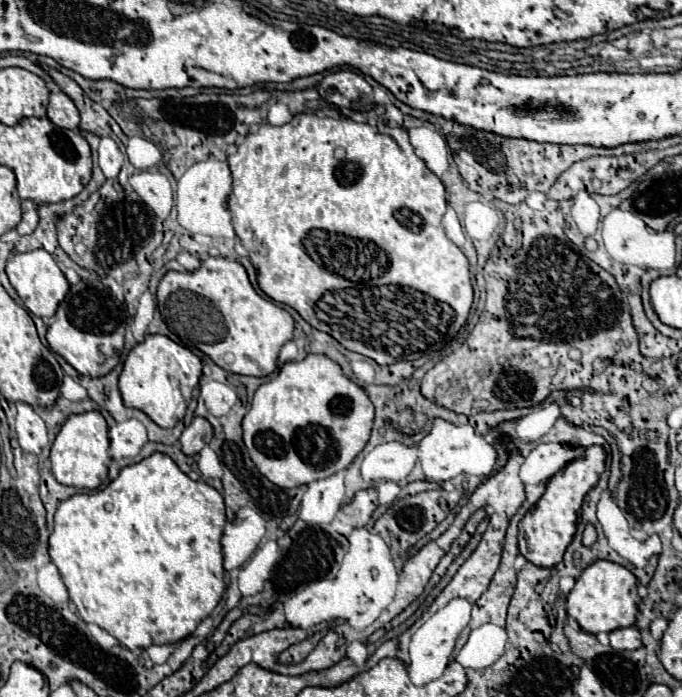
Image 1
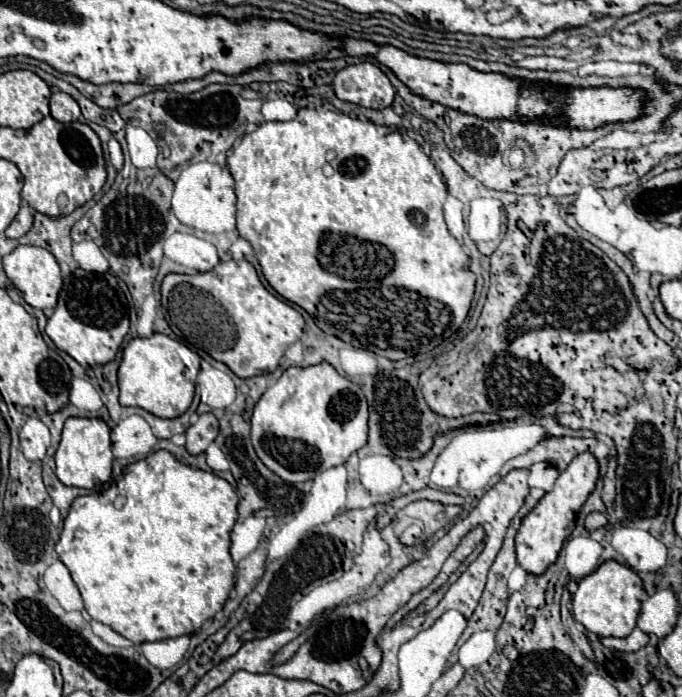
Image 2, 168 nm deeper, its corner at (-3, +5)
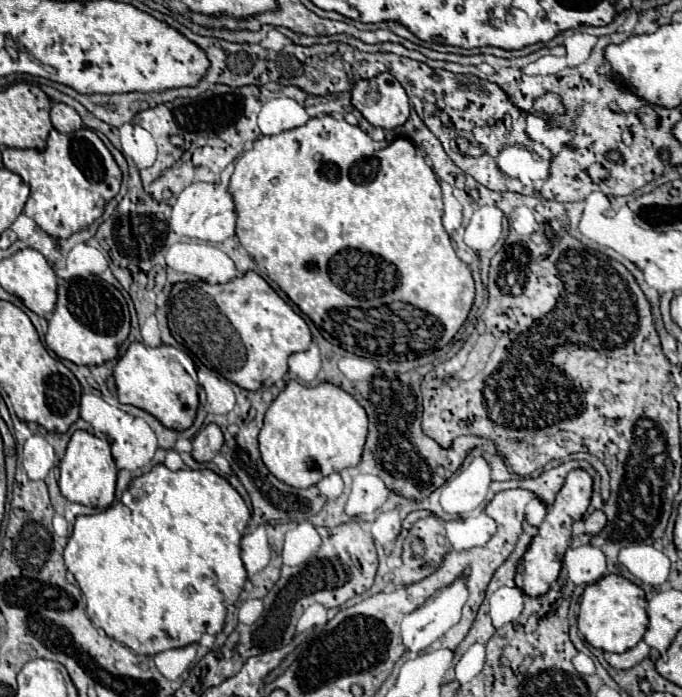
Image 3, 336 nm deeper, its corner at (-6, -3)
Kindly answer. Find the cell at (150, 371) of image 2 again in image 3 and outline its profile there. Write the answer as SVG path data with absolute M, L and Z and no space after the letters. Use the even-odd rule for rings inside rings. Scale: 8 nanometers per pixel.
M133 342L113 368L113 378L121 404L133 404L151 412L171 430L187 430L193 424L199 408L198 377L193 360L185 352L165 344L151 348L143 342Z

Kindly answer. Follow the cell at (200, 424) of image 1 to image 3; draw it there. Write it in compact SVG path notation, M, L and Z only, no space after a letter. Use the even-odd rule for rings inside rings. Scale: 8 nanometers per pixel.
M209 424L199 430L199 434L193 438L193 452L191 456L197 462L211 462L215 454L223 446L223 434L217 424Z

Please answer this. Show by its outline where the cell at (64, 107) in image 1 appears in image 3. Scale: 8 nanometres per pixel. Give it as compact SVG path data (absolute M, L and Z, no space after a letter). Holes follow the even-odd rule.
M53 104L53 108L51 108L51 122L53 122L55 130L63 132L63 134L75 132L75 130L79 130L83 126L81 116L67 104Z

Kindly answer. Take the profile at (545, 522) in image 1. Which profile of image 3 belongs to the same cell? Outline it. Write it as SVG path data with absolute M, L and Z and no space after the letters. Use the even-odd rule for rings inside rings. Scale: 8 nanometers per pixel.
M573 470L569 472L563 488L559 490L553 506L549 508L545 520L541 522L537 534L533 536L529 550L519 562L517 574L515 574L515 586L527 594L527 596L543 596L551 584L557 580L561 572L561 560L565 550L571 546L571 526L573 522L581 520L583 514L587 512L589 500L591 500L591 490L593 490L593 480L585 470Z

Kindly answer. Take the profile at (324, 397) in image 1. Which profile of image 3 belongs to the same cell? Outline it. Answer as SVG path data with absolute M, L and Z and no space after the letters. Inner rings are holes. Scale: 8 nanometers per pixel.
M291 380L265 414L259 450L273 476L295 488L309 488L333 472L359 464L365 436L367 414L351 394L327 382L307 388Z

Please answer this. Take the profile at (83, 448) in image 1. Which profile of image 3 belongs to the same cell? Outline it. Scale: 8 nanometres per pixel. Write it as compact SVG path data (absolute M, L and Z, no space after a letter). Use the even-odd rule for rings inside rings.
M77 430L71 436L71 442L67 446L67 452L61 460L61 478L59 478L59 488L61 494L69 502L77 502L83 506L93 506L93 508L109 508L111 502L115 500L115 482L117 482L117 466L111 456L109 442L105 438L97 438L85 430Z

